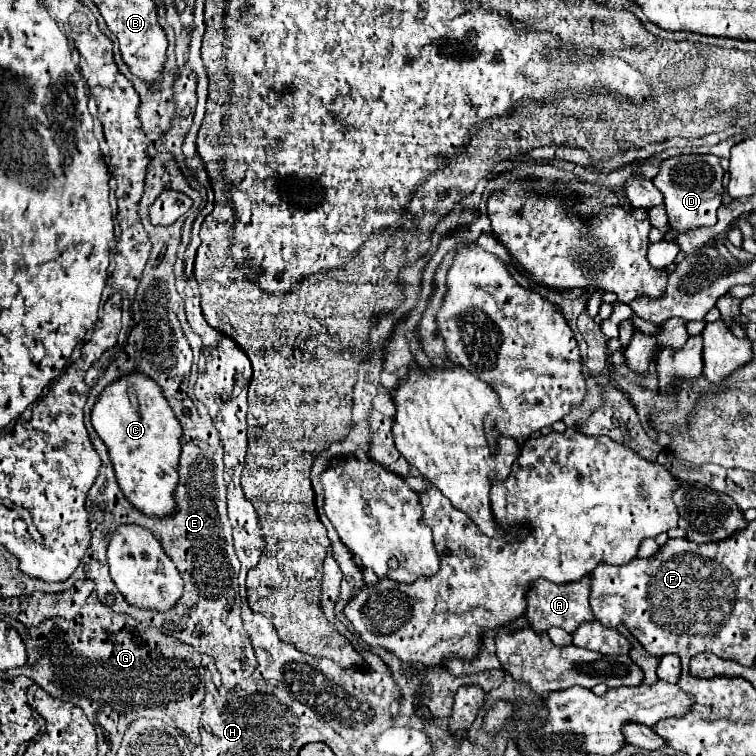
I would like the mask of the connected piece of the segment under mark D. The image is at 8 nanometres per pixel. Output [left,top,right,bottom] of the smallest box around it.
[653,155,723,241]

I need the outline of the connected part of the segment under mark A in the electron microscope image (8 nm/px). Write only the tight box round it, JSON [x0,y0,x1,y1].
[525,577,595,633]

